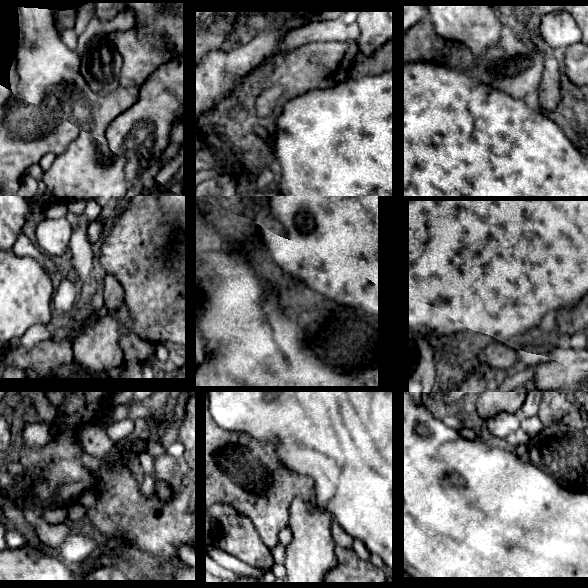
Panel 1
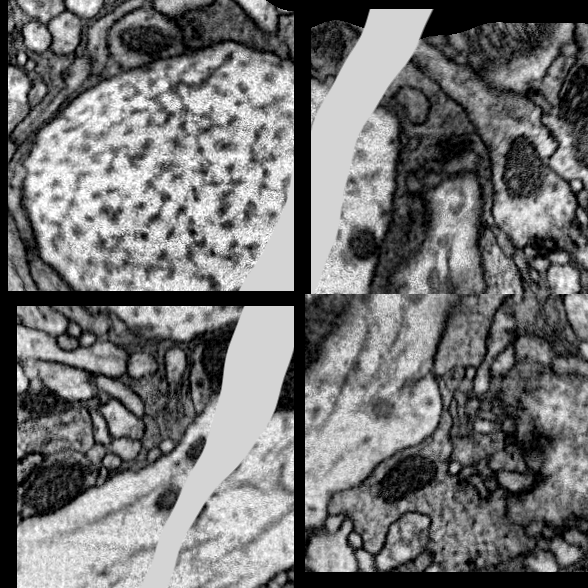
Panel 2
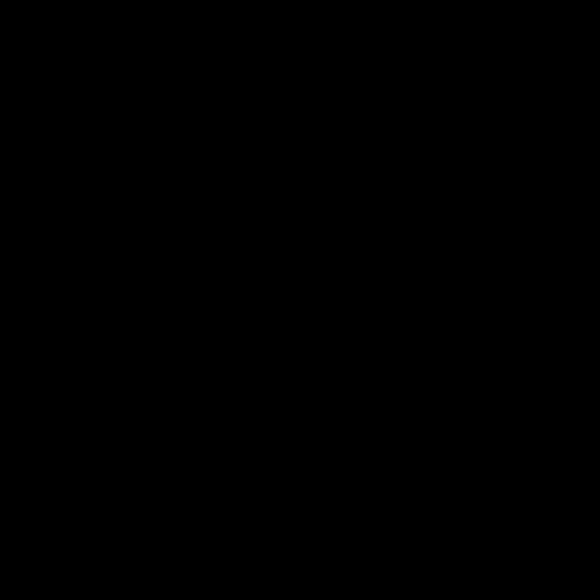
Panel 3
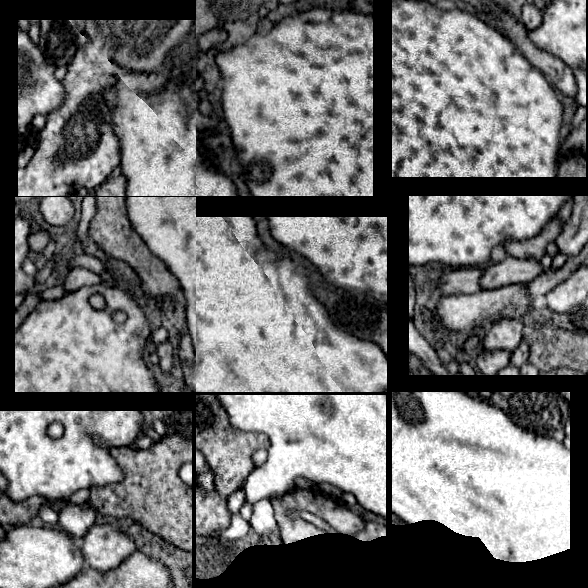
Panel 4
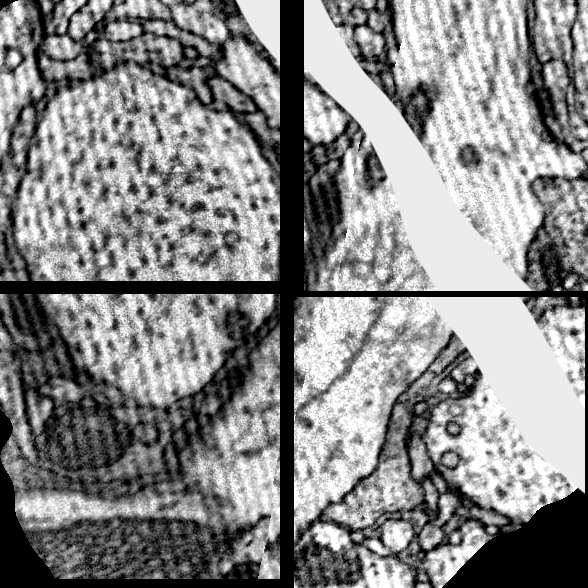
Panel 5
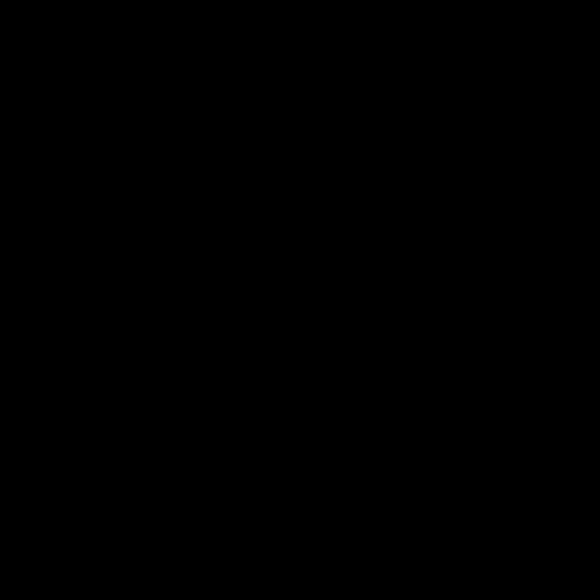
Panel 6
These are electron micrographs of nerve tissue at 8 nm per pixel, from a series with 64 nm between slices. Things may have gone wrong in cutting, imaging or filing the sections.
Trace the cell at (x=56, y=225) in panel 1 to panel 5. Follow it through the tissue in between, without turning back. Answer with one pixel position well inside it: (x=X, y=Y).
(x=397, y=534)

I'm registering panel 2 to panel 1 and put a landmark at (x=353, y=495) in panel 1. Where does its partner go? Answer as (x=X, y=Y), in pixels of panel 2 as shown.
(x=289, y=528)

